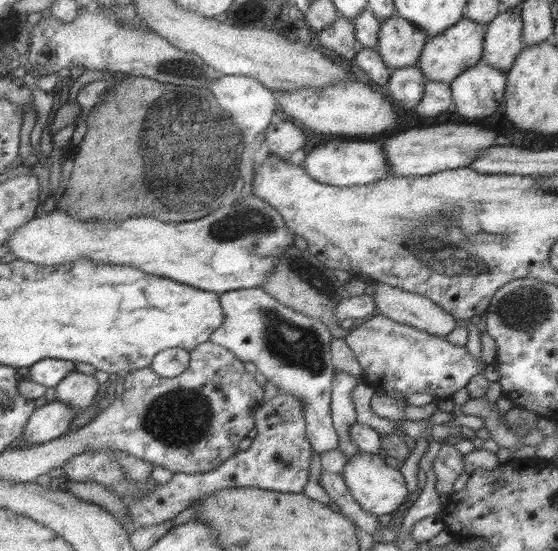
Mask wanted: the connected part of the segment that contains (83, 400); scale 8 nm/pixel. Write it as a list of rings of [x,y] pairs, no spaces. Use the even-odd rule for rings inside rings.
[[[74,369],[67,373],[53,388],[55,389],[55,399],[70,404],[77,415],[92,404],[98,386],[99,384],[93,375],[84,374]]]

